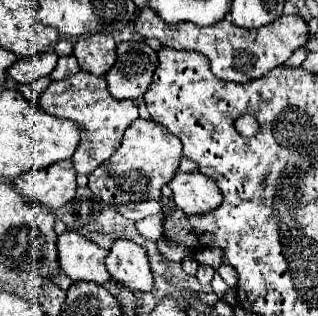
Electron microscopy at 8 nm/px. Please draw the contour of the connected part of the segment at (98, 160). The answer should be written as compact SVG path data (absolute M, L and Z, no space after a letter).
M79 71L77 75L71 75L61 81L51 81L51 85L43 91L39 105L45 113L71 119L79 125L81 141L71 157L73 167L79 175L91 175L95 167L99 167L107 157L111 157L121 145L125 129L139 117L137 105L133 101L115 99L107 91L105 77L97 77L85 71Z

